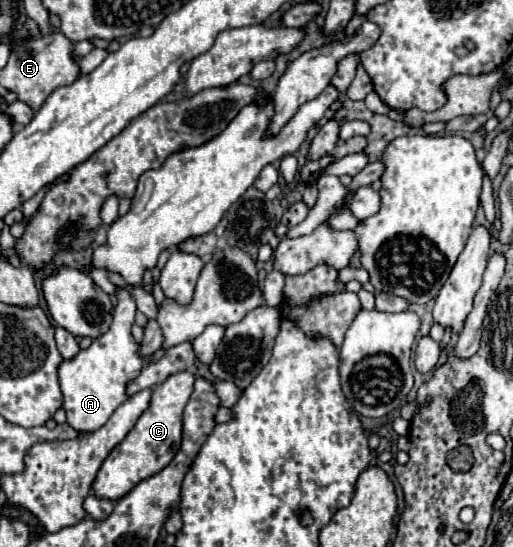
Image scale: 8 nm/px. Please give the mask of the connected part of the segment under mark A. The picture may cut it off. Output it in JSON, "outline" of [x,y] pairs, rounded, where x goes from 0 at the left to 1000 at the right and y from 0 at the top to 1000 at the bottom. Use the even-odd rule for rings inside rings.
{"outline":[[[228,523],[228,548],[232,556],[224,563],[216,600],[201,614],[185,618],[173,636],[154,640],[154,647],[138,658],[123,658],[111,673],[131,771],[154,790],[185,790],[197,782],[224,746],[248,731],[244,702],[279,673],[279,658],[267,647],[267,625],[255,611],[267,559],[244,523]]]}

